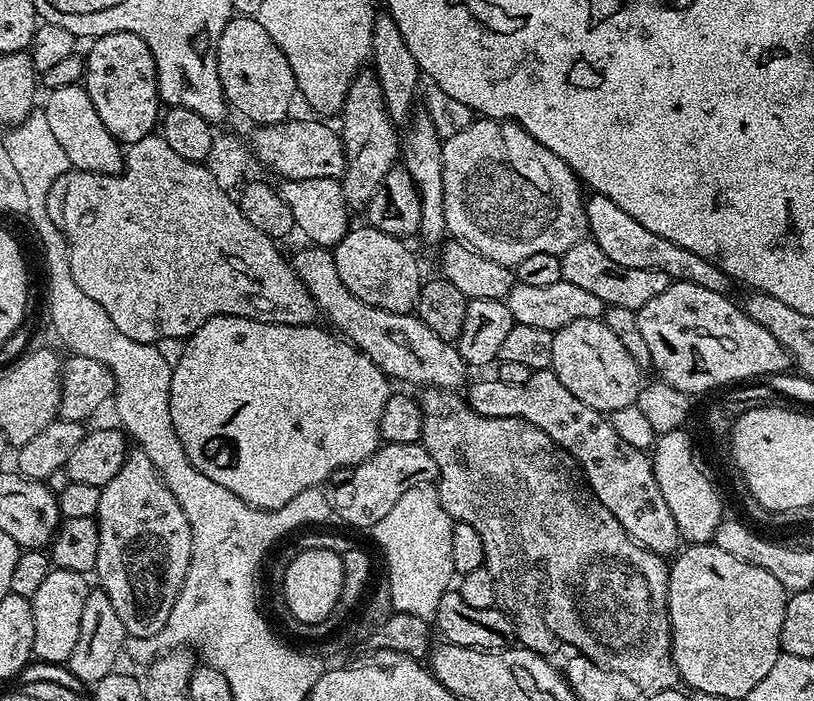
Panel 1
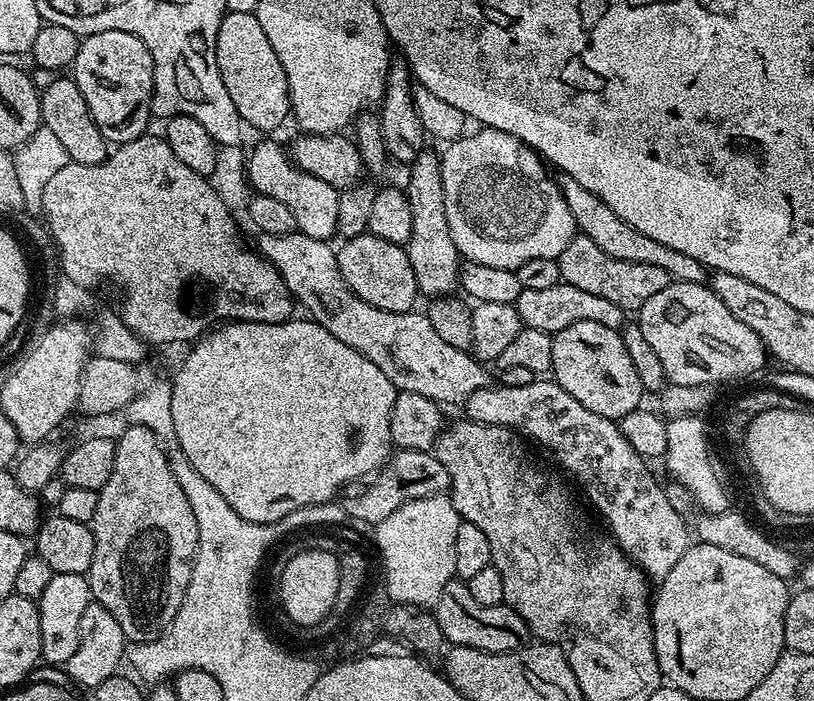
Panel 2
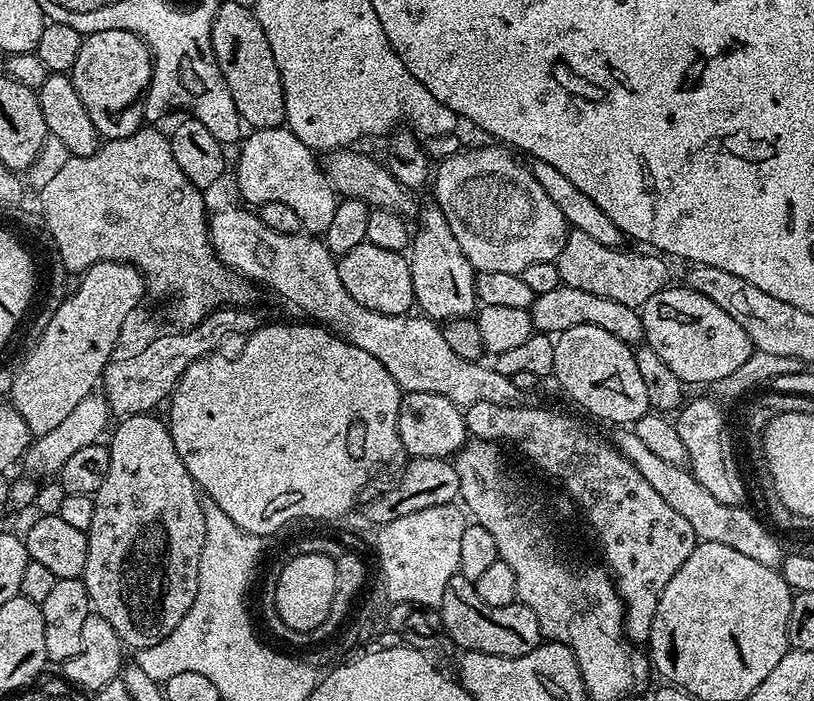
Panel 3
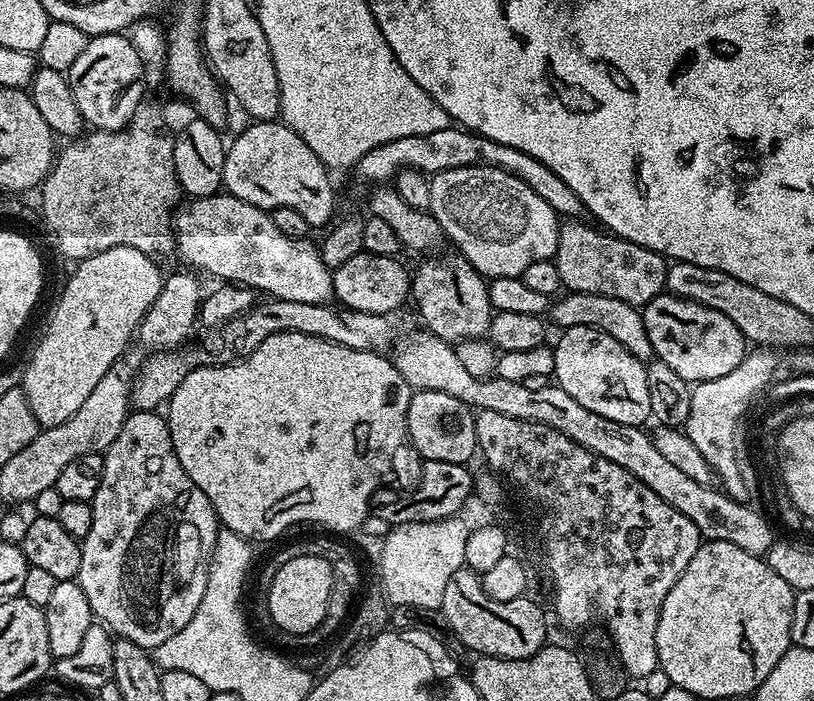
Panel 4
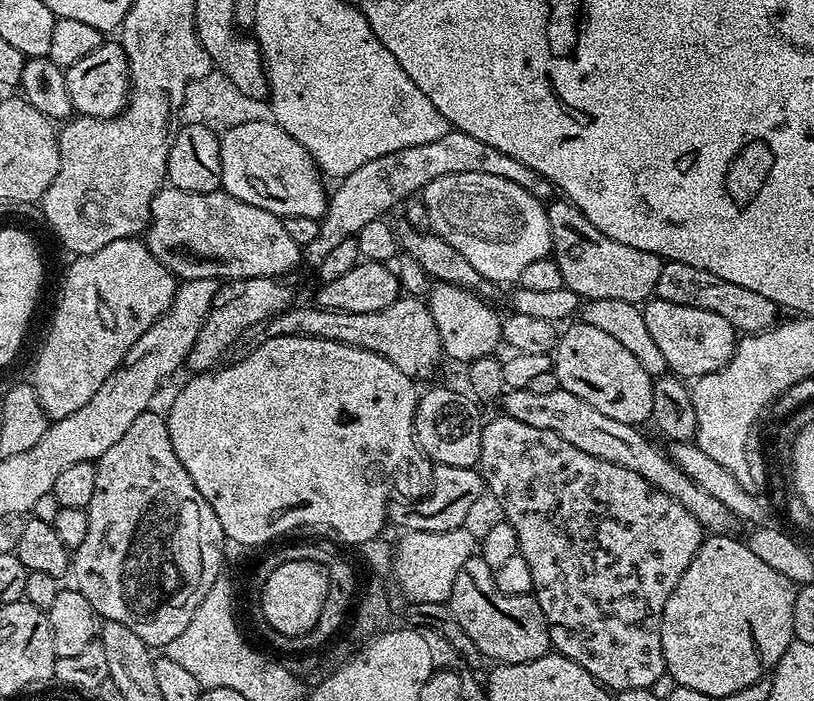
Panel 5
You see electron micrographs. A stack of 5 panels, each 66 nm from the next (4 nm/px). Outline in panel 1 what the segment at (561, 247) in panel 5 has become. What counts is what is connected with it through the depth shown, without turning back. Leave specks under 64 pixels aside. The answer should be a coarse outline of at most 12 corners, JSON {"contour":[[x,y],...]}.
{"contour":[[591,238],[560,257],[562,280],[637,313],[670,283],[630,270]]}

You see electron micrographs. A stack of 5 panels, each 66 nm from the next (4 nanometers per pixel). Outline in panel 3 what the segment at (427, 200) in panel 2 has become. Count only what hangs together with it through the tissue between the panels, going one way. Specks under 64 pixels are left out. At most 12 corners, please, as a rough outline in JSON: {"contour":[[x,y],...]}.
{"contour":[[436,203],[407,253],[415,307],[447,322],[477,311],[475,268]]}

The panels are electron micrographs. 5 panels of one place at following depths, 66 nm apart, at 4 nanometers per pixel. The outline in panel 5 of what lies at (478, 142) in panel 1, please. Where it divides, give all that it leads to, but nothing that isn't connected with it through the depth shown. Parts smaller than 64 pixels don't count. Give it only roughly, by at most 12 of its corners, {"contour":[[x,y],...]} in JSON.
{"contour":[[446,174],[431,231],[491,284],[549,259],[547,207],[494,174]]}

